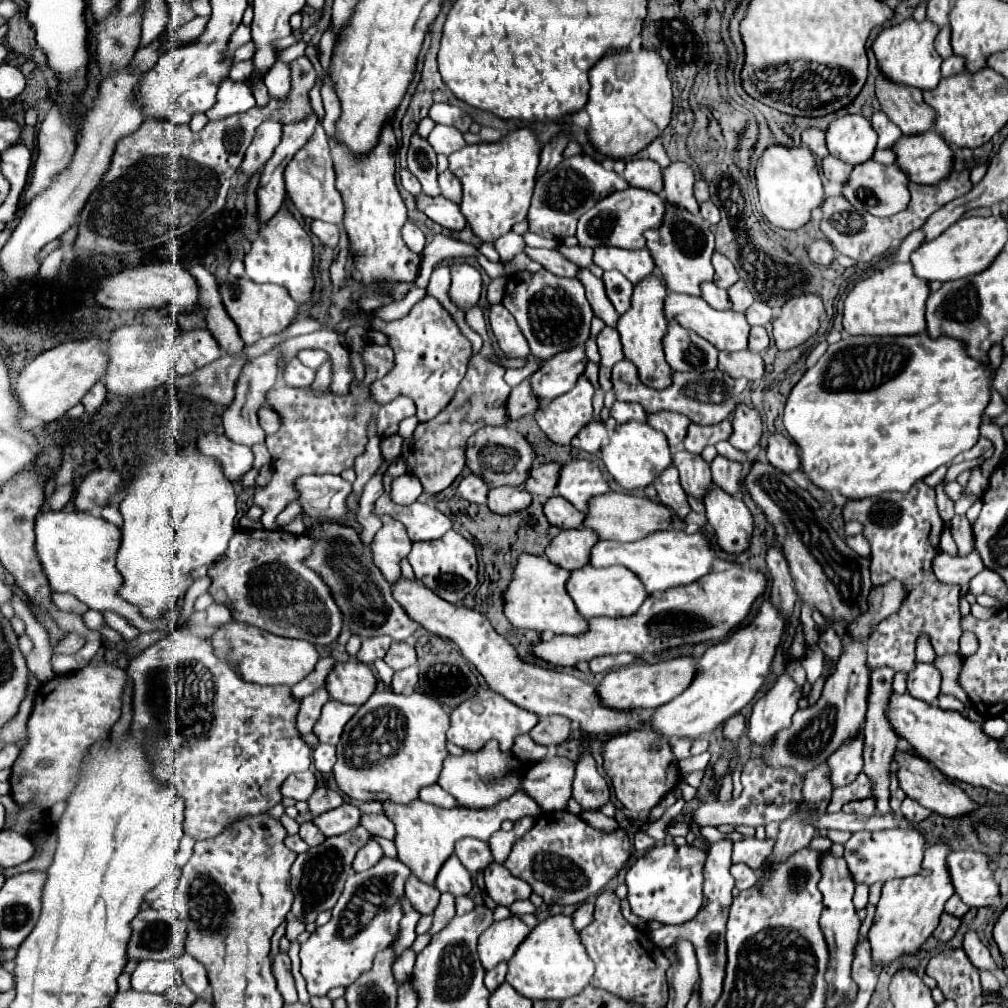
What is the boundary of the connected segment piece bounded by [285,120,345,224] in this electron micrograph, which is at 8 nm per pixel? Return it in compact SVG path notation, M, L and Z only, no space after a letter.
M321 120L315 128L315 134L307 142L307 146L303 146L289 162L285 170L285 184L287 184L287 196L293 200L295 208L301 212L303 218L323 220L329 224L343 222L345 206L343 206L343 198L339 190L335 188L335 168L333 168L333 160L329 152L329 140L321 126Z

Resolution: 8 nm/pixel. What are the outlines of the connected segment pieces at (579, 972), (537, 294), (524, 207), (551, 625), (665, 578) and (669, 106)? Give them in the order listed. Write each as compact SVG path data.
M551 916L539 922L531 934L523 940L523 946L509 960L507 982L529 1000L563 1000L571 998L591 982L595 972L595 964L591 962L579 932L573 928L573 920L569 916Z
M539 270L535 274L515 272L507 278L503 306L517 320L523 336L529 342L531 354L535 354L537 358L547 360L563 350L583 346L589 338L589 324L593 312L579 280L559 278L547 270Z
M529 128L507 134L501 142L465 146L449 156L449 170L463 184L461 212L473 234L481 242L495 242L501 234L511 232L517 222L527 218L533 196L535 174L539 164L539 142Z
M521 554L507 590L503 592L503 612L505 618L515 628L531 628L537 632L551 630L555 634L581 634L587 630L587 620L579 616L573 600L565 590L569 572L551 564L545 556Z
M661 530L659 534L651 534L651 538L643 538L643 542L629 542L629 544L599 540L589 554L589 564L595 568L613 564L627 566L631 572L637 574L637 578L643 582L649 594L655 590L667 590L673 586L691 584L699 580L709 572L713 560L715 550L711 548L711 542L703 532L685 534L675 530Z
M639 48L637 52L613 50L589 70L589 84L591 84L591 90L589 90L589 100L585 110L589 112L591 124L587 128L587 136L591 146L601 156L607 156L613 160L635 156L641 150L645 150L669 126L671 110L673 110L671 80L667 76L667 66L663 64L661 56L655 54L653 50L647 50L647 48L645 50Z

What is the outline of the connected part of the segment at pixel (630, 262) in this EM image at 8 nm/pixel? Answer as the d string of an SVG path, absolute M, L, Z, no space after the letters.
M611 246L595 248L593 262L603 270L619 270L629 282L637 284L643 278L651 276L655 270L653 258L647 248L643 250L623 250Z

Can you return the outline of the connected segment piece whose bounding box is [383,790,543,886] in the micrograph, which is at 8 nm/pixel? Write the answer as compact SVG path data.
M523 790L515 792L511 798L499 802L497 806L489 810L467 810L467 808L441 808L433 804L425 804L421 800L411 802L411 806L401 806L393 802L383 802L385 806L385 816L391 818L391 822L397 826L397 836L395 836L395 846L399 852L399 860L409 866L409 870L421 880L433 886L443 862L453 854L453 846L457 840L463 836L475 836L479 840L489 840L493 832L499 830L499 826L505 820L517 822L519 818L531 816L537 818L543 810L539 810L539 804L529 796L523 794Z

